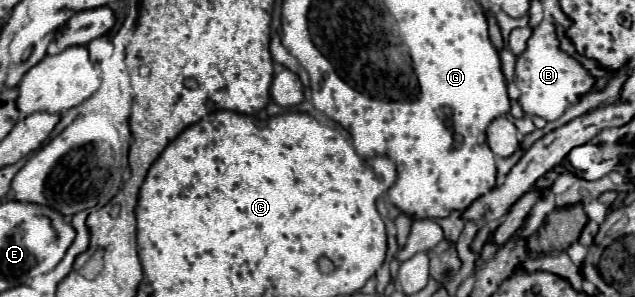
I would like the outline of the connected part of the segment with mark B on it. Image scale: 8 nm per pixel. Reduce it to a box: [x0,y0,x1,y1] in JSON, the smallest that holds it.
[514,20,594,122]

